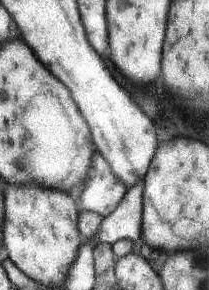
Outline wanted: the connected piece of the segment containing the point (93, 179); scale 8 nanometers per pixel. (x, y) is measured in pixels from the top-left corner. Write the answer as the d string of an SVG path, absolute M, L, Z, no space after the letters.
M96 151L79 195L79 211L93 211L104 218L117 209L125 193L125 185L113 175L105 158Z

